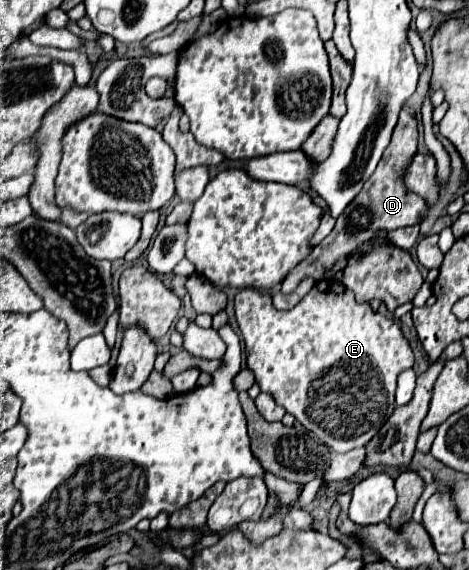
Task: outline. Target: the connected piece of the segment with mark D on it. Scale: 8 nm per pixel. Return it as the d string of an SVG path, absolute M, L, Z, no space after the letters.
M404 105L400 111L400 117L398 117L398 127L394 127L390 147L386 147L376 171L364 183L362 191L354 197L354 201L346 207L346 211L342 211L342 215L336 219L332 233L318 247L314 247L312 253L306 259L302 259L302 263L298 267L294 267L294 271L290 271L290 275L286 275L286 281L282 281L282 293L292 293L304 277L312 277L316 281L324 279L324 273L340 257L344 257L344 255L356 251L358 247L362 247L364 243L372 241L376 233L416 225L422 219L422 215L426 211L424 199L420 199L418 195L414 195L400 183L400 181L404 181L406 167L410 165L410 159L416 155L416 149L418 149L416 117L414 117L414 111L408 109L408 105Z

